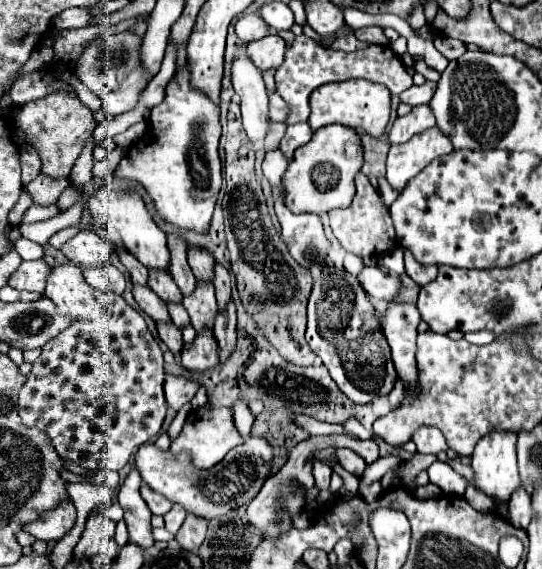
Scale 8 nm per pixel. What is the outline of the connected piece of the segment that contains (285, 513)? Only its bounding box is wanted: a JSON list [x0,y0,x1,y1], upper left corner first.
[246,435,378,539]

